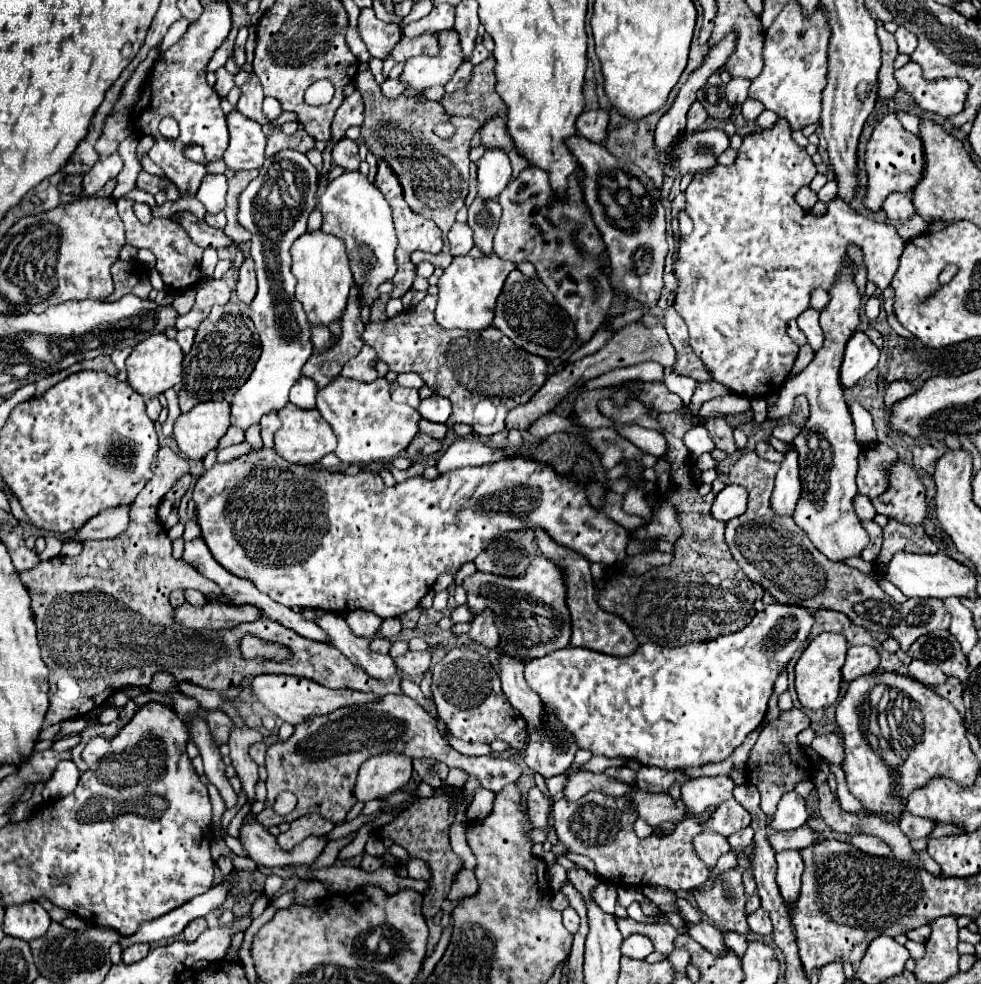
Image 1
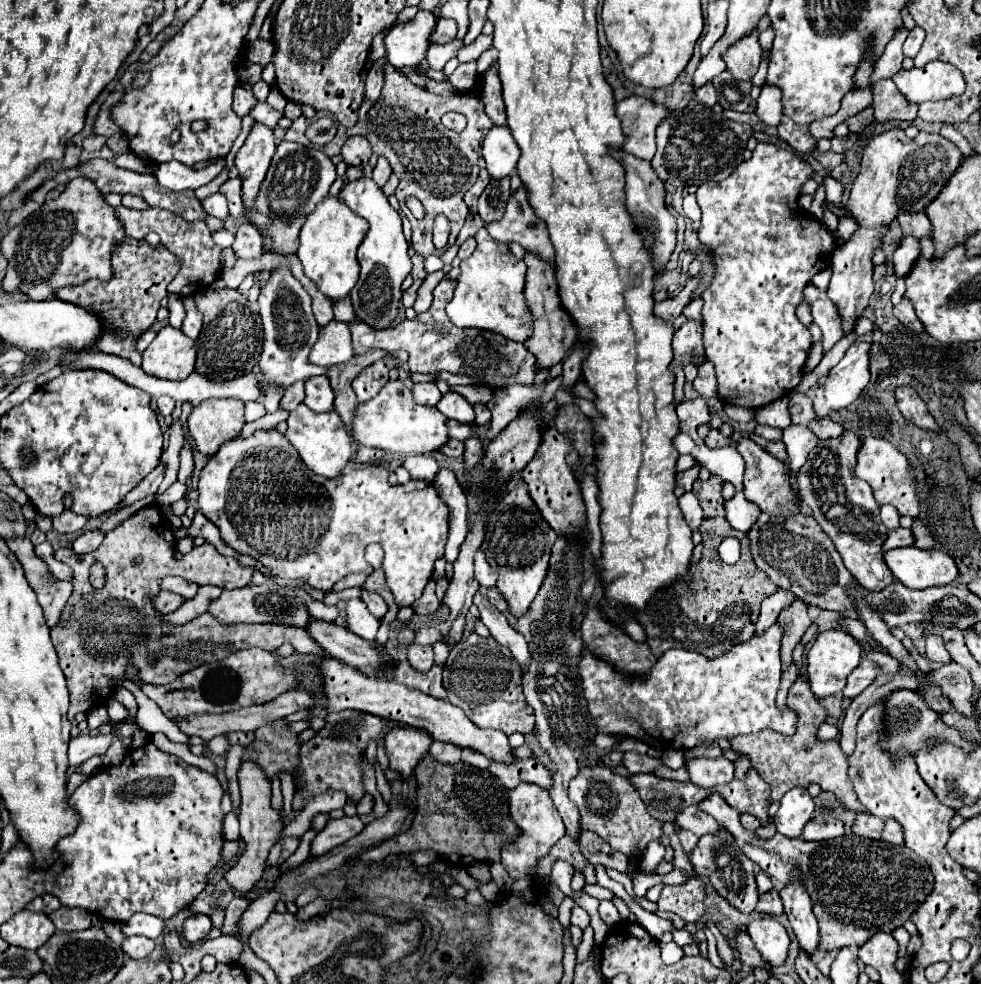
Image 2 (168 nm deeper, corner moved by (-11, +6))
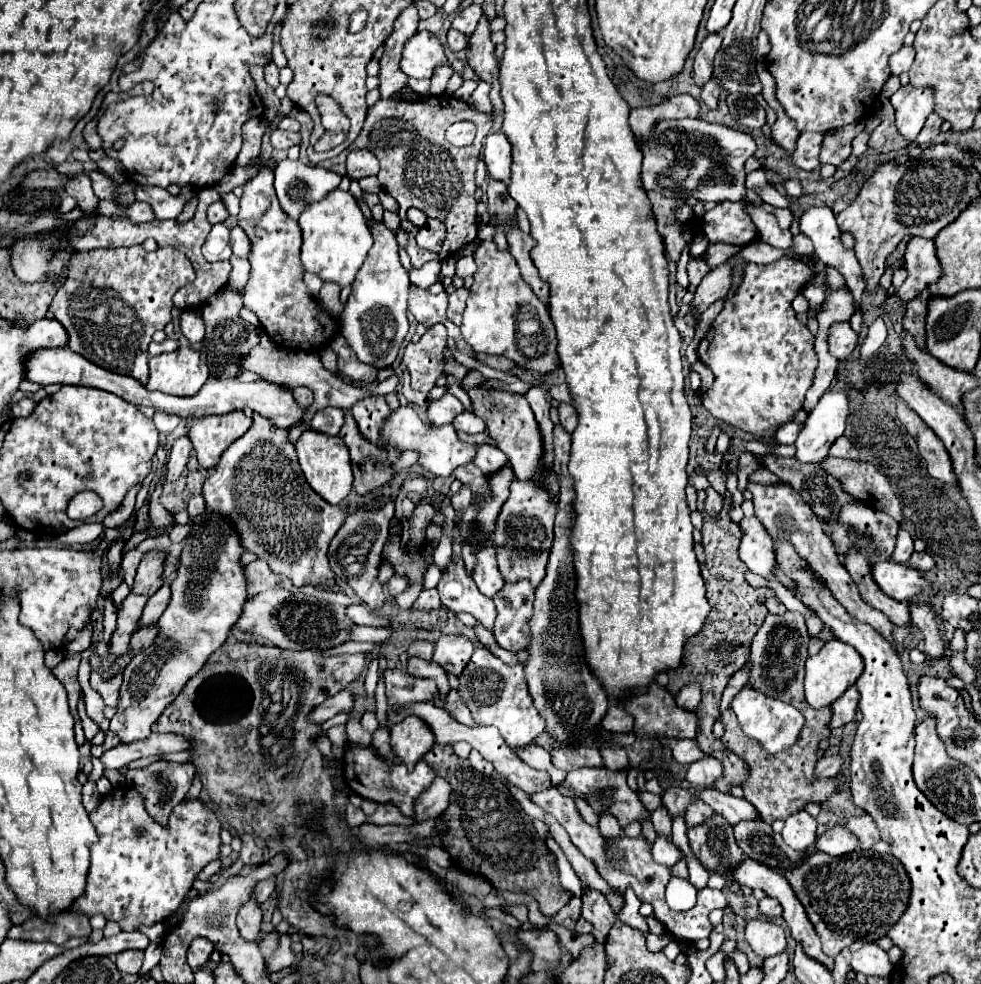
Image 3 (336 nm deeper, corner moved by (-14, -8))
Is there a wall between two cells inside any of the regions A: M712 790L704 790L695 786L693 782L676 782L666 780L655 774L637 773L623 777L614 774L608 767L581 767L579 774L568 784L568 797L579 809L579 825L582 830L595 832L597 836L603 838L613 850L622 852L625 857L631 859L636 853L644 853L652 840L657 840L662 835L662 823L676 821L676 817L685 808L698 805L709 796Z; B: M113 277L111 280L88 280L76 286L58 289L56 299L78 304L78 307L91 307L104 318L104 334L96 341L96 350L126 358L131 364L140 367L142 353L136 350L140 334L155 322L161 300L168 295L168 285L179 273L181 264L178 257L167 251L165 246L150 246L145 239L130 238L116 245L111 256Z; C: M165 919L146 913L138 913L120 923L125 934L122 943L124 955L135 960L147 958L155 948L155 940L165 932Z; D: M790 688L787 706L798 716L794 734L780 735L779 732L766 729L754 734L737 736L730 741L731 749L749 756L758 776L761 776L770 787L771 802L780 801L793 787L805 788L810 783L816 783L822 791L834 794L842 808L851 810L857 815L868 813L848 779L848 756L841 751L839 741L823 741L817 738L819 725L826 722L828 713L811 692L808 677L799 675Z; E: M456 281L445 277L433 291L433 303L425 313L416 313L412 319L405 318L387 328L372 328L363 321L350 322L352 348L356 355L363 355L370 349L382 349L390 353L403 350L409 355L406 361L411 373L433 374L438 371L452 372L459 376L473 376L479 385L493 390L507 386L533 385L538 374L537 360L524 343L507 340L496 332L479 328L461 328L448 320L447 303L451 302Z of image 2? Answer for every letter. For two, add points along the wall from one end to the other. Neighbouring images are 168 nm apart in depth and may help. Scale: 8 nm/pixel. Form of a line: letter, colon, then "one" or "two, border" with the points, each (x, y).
A: two, border (628, 777), (647, 811), (662, 822)
B: one
C: two, border (125, 937), (144, 935), (154, 941)
D: one
E: one

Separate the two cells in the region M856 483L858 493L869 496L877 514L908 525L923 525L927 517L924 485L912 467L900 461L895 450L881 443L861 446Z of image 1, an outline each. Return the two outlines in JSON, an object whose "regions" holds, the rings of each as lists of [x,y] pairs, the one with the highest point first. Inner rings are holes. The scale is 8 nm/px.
{"regions":[[[[881,443],[861,446],[856,476],[858,493],[869,497],[882,494],[887,487],[888,469],[898,459],[890,446]]],[[[900,459],[896,463],[892,463],[892,466],[888,469],[888,481],[885,490],[883,490],[882,494],[876,495],[876,497],[870,497],[870,502],[875,506],[877,514],[882,514],[884,517],[903,524],[923,525],[923,521],[927,517],[924,485],[912,467],[907,466]]]]}

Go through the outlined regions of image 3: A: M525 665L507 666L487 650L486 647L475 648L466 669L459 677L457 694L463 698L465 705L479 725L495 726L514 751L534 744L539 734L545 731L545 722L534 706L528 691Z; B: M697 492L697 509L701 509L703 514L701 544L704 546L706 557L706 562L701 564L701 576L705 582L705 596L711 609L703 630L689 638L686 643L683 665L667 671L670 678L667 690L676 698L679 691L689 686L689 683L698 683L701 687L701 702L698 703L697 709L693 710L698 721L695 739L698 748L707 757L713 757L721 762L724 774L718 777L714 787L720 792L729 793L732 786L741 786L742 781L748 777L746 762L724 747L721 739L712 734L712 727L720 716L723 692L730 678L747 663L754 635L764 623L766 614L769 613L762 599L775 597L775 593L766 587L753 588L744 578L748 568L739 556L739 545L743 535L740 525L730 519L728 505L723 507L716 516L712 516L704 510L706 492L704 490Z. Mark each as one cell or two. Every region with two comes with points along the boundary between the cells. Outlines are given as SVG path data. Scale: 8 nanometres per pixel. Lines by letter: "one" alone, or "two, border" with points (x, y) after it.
A: one
B: one

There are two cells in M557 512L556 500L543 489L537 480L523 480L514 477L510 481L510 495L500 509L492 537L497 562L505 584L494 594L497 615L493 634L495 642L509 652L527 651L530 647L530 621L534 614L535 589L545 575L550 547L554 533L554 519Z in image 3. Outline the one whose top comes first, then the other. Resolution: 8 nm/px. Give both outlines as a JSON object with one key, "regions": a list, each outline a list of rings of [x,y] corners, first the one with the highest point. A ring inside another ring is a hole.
{"regions":[[[[517,477],[510,481],[510,495],[500,509],[492,533],[498,566],[505,582],[527,579],[534,587],[542,583],[554,539],[556,512],[556,500],[552,500],[539,481]]],[[[523,579],[505,582],[494,594],[497,615],[493,634],[495,642],[509,652],[527,651],[530,647],[530,621],[534,614],[535,589],[530,581]]]]}

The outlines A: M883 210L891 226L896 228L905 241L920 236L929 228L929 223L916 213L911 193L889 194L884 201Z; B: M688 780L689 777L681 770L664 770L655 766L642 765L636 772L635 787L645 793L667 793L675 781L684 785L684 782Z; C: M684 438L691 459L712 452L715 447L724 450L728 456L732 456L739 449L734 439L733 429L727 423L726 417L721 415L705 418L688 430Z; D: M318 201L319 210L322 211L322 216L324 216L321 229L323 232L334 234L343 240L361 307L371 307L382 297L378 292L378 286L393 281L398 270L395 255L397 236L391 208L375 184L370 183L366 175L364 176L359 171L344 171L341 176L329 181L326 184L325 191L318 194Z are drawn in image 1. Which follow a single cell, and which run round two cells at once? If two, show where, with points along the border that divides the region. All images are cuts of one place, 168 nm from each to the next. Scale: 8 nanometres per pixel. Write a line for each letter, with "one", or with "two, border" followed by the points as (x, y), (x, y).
A: two, border (916, 213), (911, 218), (903, 221), (889, 221)
B: one
C: two, border (702, 422), (709, 434), (715, 446)
D: one

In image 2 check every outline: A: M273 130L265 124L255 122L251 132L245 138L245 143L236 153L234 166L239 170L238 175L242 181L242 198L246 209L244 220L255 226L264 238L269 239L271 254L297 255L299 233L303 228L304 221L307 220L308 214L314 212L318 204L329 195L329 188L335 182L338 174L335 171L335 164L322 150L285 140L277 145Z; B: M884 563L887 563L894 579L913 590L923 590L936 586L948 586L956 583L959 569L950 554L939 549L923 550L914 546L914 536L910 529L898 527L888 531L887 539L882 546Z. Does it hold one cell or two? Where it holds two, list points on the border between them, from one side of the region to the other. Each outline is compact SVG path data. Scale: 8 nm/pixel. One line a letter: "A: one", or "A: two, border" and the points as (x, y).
A: two, border (277, 145), (265, 175), (259, 184), (257, 194), (251, 206), (246, 209)
B: two, border (913, 545), (895, 547), (883, 552)

